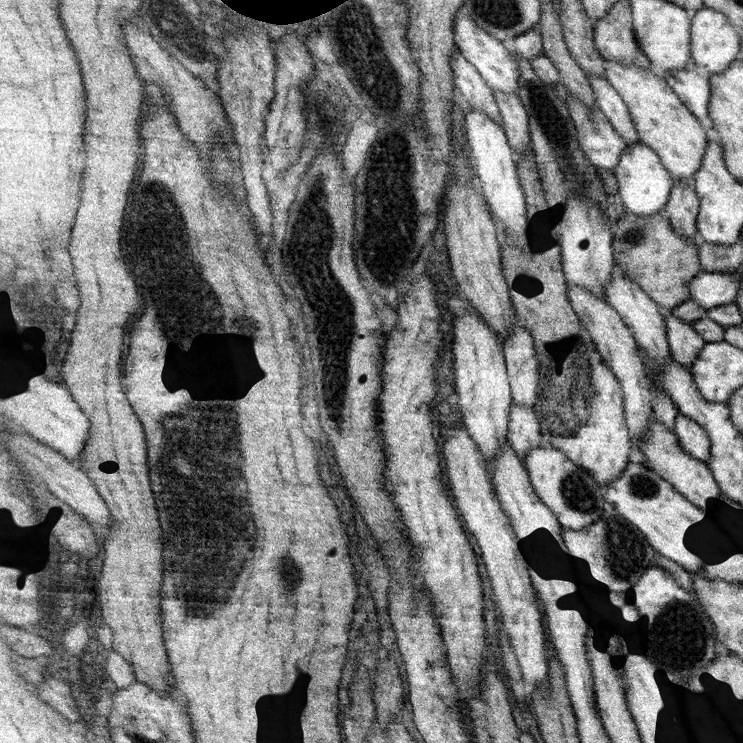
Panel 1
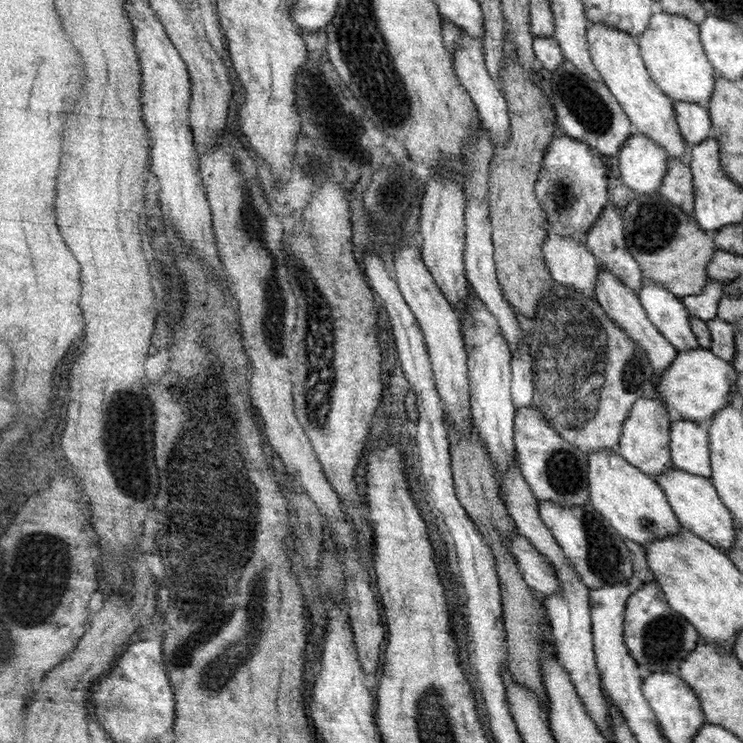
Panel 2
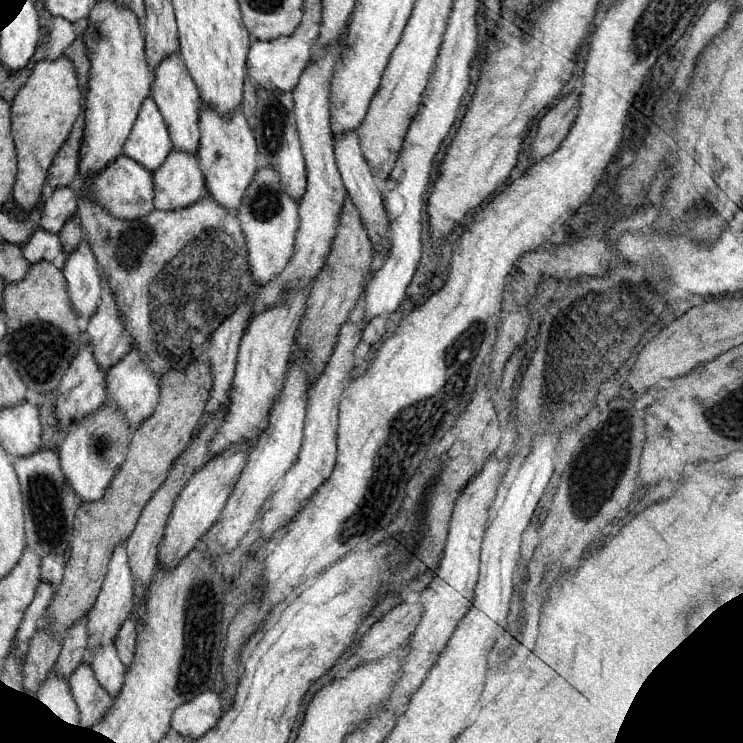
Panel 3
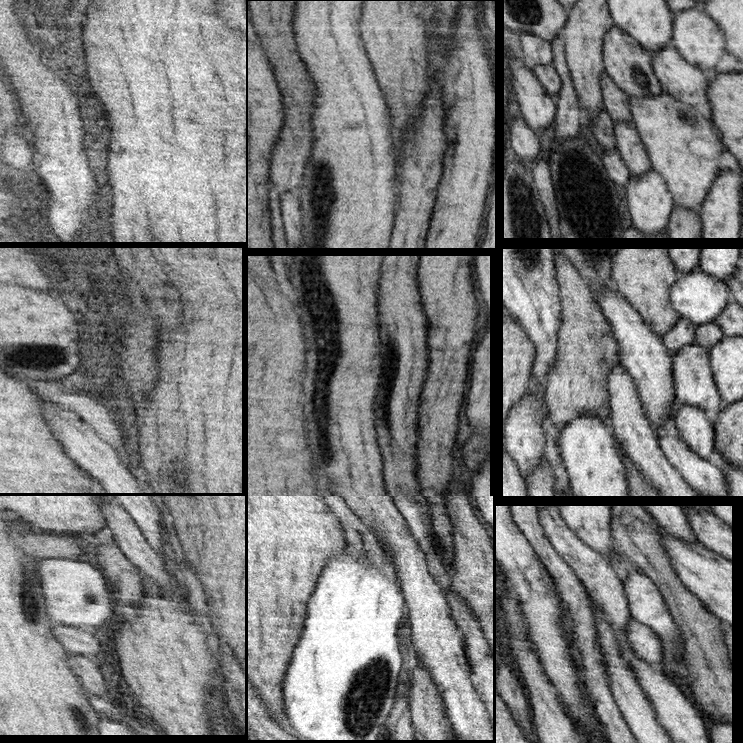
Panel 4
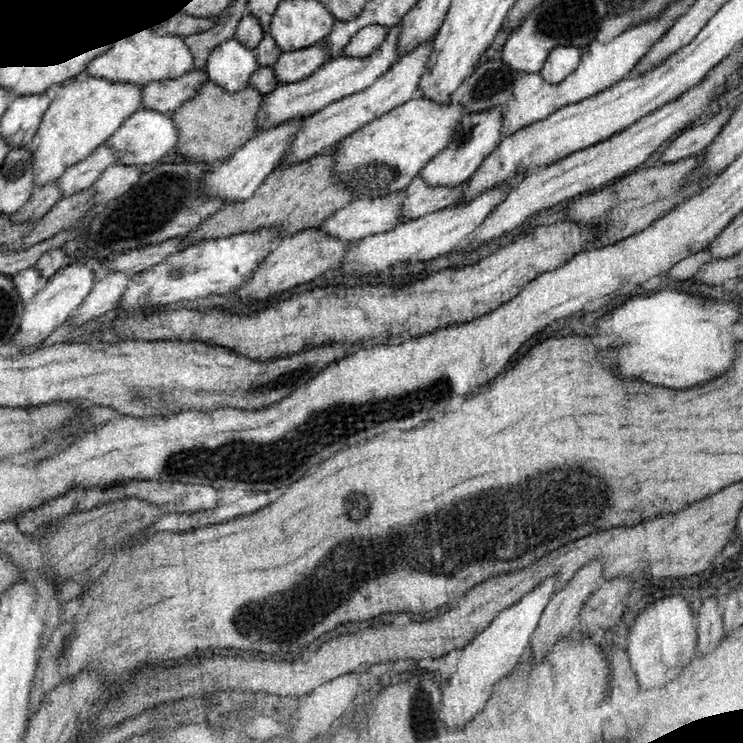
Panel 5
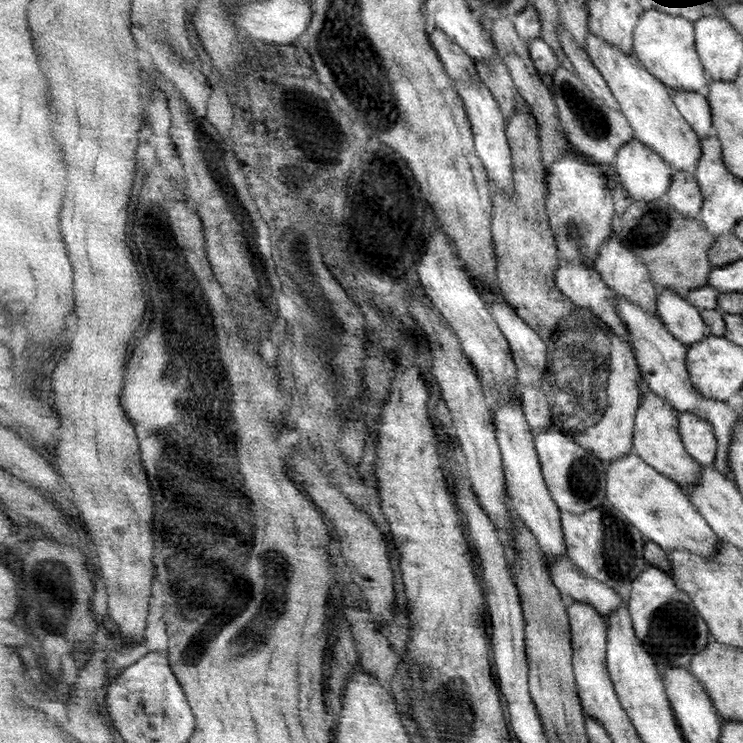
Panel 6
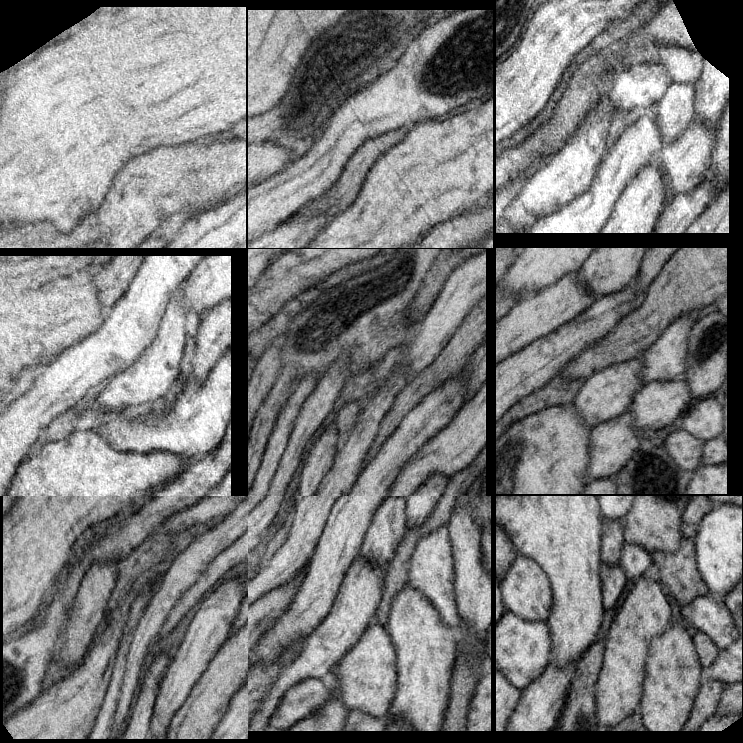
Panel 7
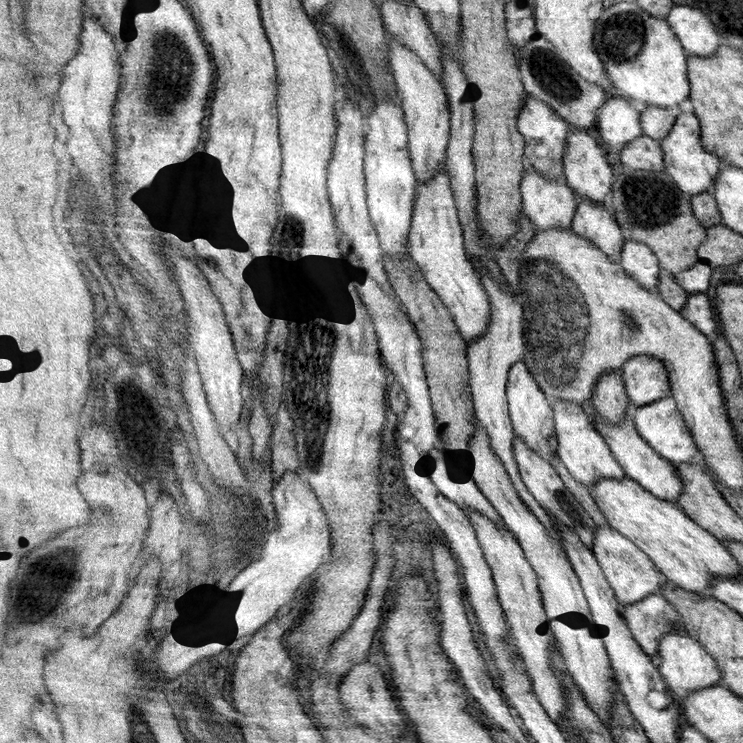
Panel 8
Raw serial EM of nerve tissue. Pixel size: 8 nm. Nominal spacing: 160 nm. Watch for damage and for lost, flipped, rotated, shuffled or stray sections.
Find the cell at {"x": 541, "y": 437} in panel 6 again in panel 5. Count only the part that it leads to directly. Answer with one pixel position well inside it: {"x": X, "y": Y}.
{"x": 476, "y": 132}

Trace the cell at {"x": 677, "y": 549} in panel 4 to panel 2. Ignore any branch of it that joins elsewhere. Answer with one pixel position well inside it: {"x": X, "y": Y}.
{"x": 633, "y": 500}

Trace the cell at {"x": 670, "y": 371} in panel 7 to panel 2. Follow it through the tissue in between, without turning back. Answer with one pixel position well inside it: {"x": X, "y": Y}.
{"x": 573, "y": 186}

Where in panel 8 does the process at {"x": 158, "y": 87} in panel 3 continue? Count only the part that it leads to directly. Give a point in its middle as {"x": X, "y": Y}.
{"x": 642, "y": 463}

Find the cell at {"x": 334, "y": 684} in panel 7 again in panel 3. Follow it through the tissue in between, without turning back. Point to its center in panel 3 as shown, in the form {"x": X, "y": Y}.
{"x": 276, "y": 62}

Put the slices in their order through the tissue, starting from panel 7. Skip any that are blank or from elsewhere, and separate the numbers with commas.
7, 8, 3, 2, 6, 1, 5, 4

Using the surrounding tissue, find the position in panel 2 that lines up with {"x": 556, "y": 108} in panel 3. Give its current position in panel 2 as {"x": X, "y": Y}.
{"x": 375, "y": 687}

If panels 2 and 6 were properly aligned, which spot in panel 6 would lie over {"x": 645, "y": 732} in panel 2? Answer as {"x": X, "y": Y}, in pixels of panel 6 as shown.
{"x": 654, "y": 718}

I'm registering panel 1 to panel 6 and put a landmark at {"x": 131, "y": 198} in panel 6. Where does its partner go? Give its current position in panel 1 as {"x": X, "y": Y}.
{"x": 139, "y": 202}

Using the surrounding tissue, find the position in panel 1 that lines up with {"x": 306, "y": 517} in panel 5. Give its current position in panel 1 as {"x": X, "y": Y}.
{"x": 243, "y": 277}

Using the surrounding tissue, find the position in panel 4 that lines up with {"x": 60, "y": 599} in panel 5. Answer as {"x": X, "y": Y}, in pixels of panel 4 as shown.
{"x": 207, "y": 25}

